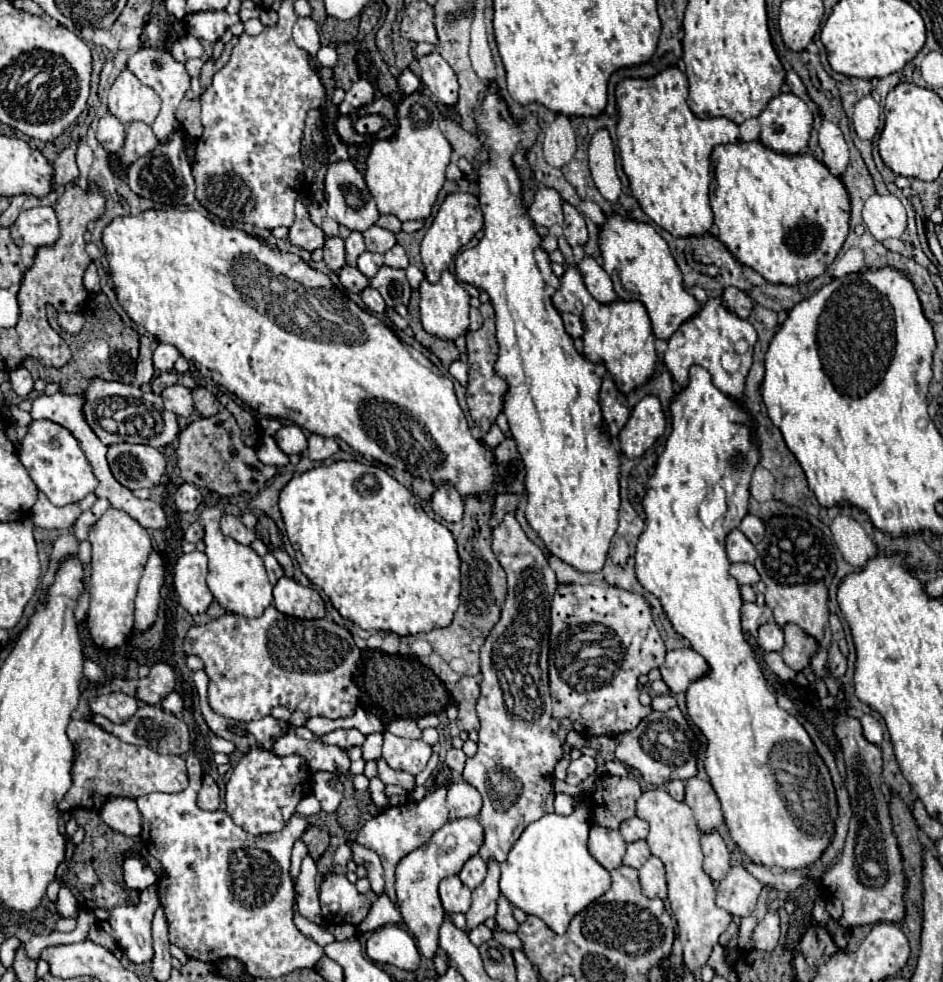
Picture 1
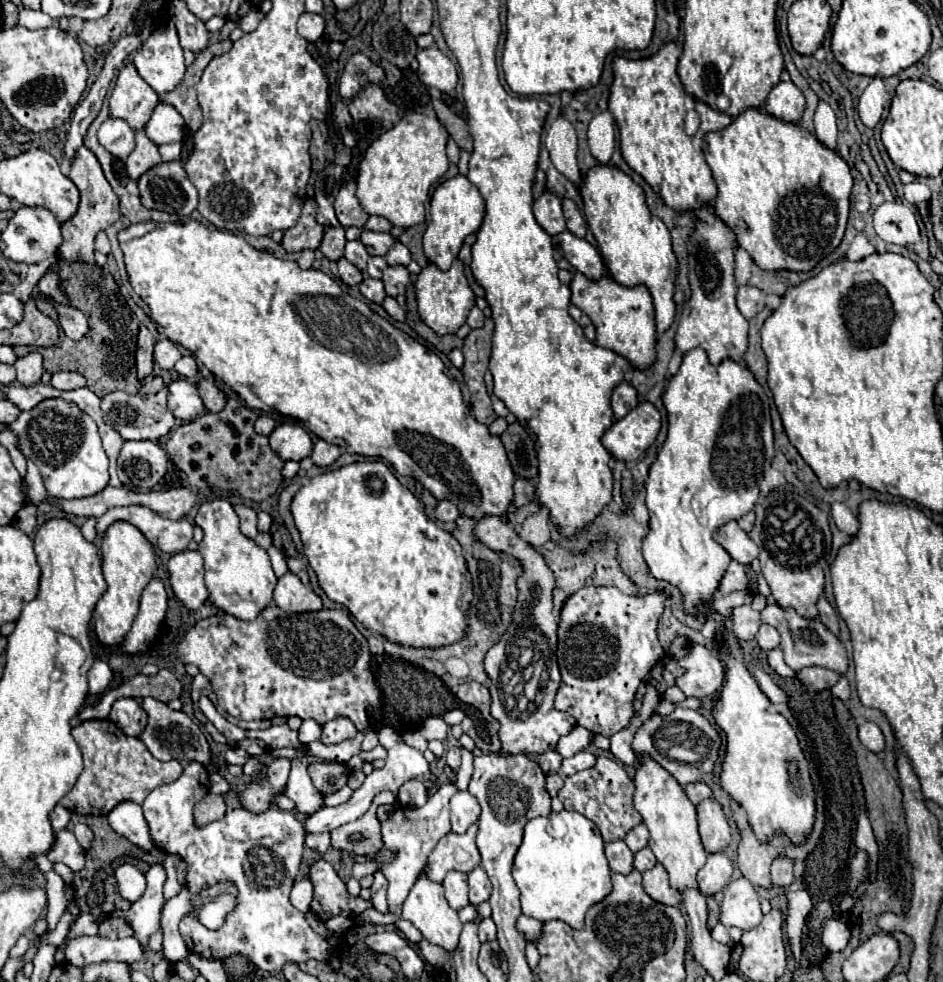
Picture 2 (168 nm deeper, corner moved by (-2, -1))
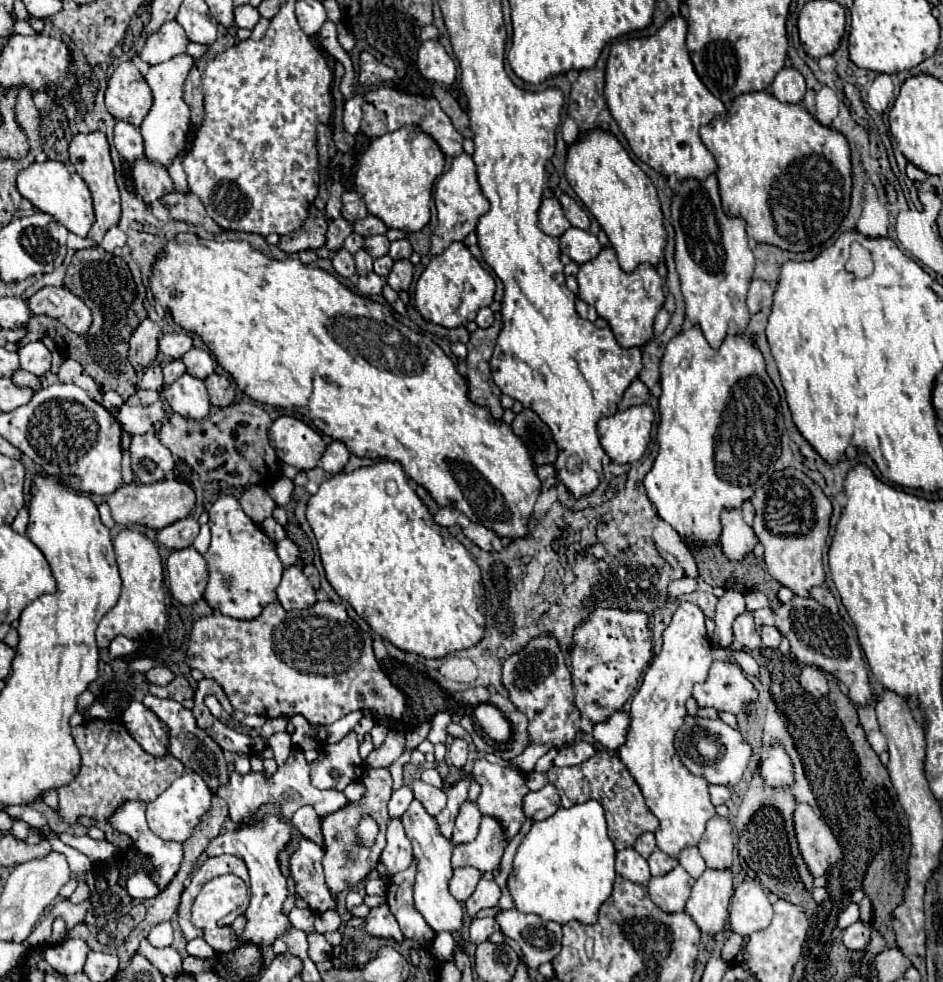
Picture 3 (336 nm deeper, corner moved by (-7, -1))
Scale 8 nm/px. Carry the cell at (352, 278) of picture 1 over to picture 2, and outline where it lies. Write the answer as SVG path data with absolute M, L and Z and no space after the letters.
M346 258L338 260L338 276L348 286L358 286L360 280L364 280L364 274L352 262L348 262Z

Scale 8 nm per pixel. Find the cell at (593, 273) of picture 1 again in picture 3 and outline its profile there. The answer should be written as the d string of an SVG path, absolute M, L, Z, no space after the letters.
M569 228L561 236L561 252L569 254L569 258L577 264L583 264L587 260L593 260L601 252L601 244L597 236L593 236L587 230L581 228Z

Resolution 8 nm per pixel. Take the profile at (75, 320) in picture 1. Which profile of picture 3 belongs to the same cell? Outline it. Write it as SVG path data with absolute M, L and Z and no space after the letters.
M45 286L27 300L33 314L45 314L63 322L69 330L85 334L91 326L91 310L85 302L67 288Z

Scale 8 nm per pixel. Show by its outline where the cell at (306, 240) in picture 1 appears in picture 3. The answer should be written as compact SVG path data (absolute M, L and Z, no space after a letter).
M311 206L309 218L305 220L305 224L297 232L281 236L279 248L287 254L301 252L301 250L317 250L325 244L325 234L327 234L325 214L315 206Z

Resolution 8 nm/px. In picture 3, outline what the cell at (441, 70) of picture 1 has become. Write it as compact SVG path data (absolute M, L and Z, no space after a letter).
M427 40L421 44L417 54L417 68L427 80L445 86L451 86L455 80L455 62L439 40Z

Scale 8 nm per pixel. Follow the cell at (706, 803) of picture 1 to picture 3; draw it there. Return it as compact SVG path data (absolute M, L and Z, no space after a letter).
M713 816L707 822L707 830L705 836L701 838L699 844L699 852L703 856L703 860L707 862L709 868L731 868L733 864L733 832L731 832L731 824L725 818Z

